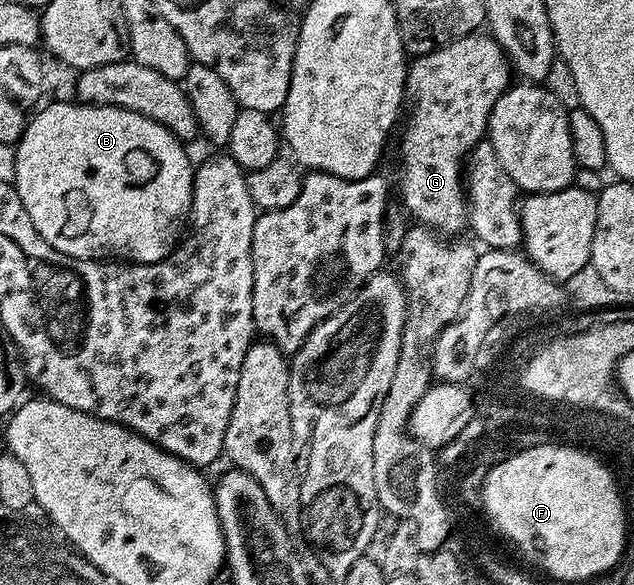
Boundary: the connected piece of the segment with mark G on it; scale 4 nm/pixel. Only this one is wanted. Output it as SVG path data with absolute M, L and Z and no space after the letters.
M475 32L473 34L465 34L463 38L452 40L448 44L444 44L440 48L436 48L427 54L417 55L409 63L406 72L406 92L407 95L414 94L414 103L410 106L410 119L406 122L406 131L402 134L402 202L406 205L408 213L414 217L415 223L430 227L431 230L437 230L443 236L458 236L463 229L468 226L468 203L466 200L466 192L464 189L464 163L469 159L470 153L474 151L475 146L487 137L488 127L490 124L490 113L496 104L496 100L500 100L503 92L510 89L512 85L512 65L510 59L500 48L500 44L495 38L490 37L486 32Z

